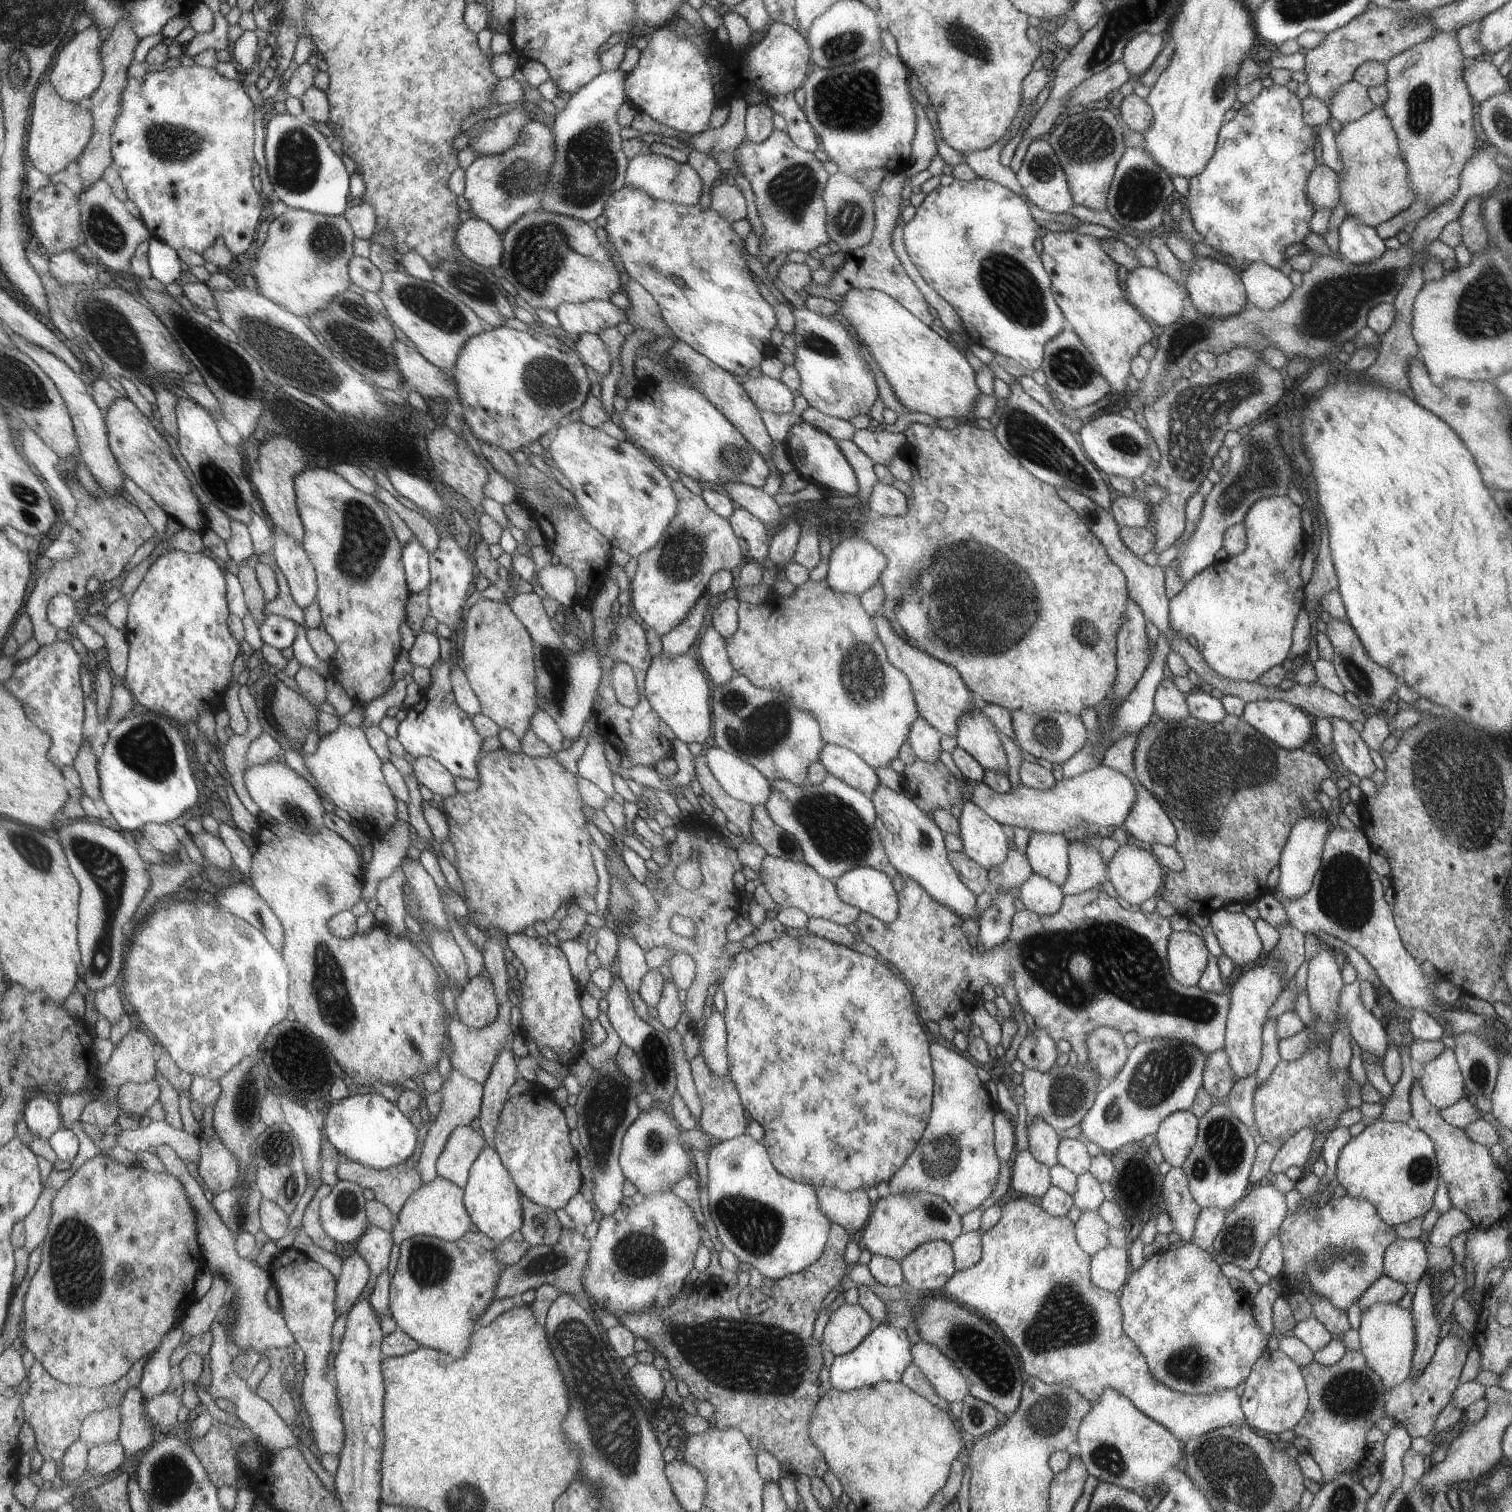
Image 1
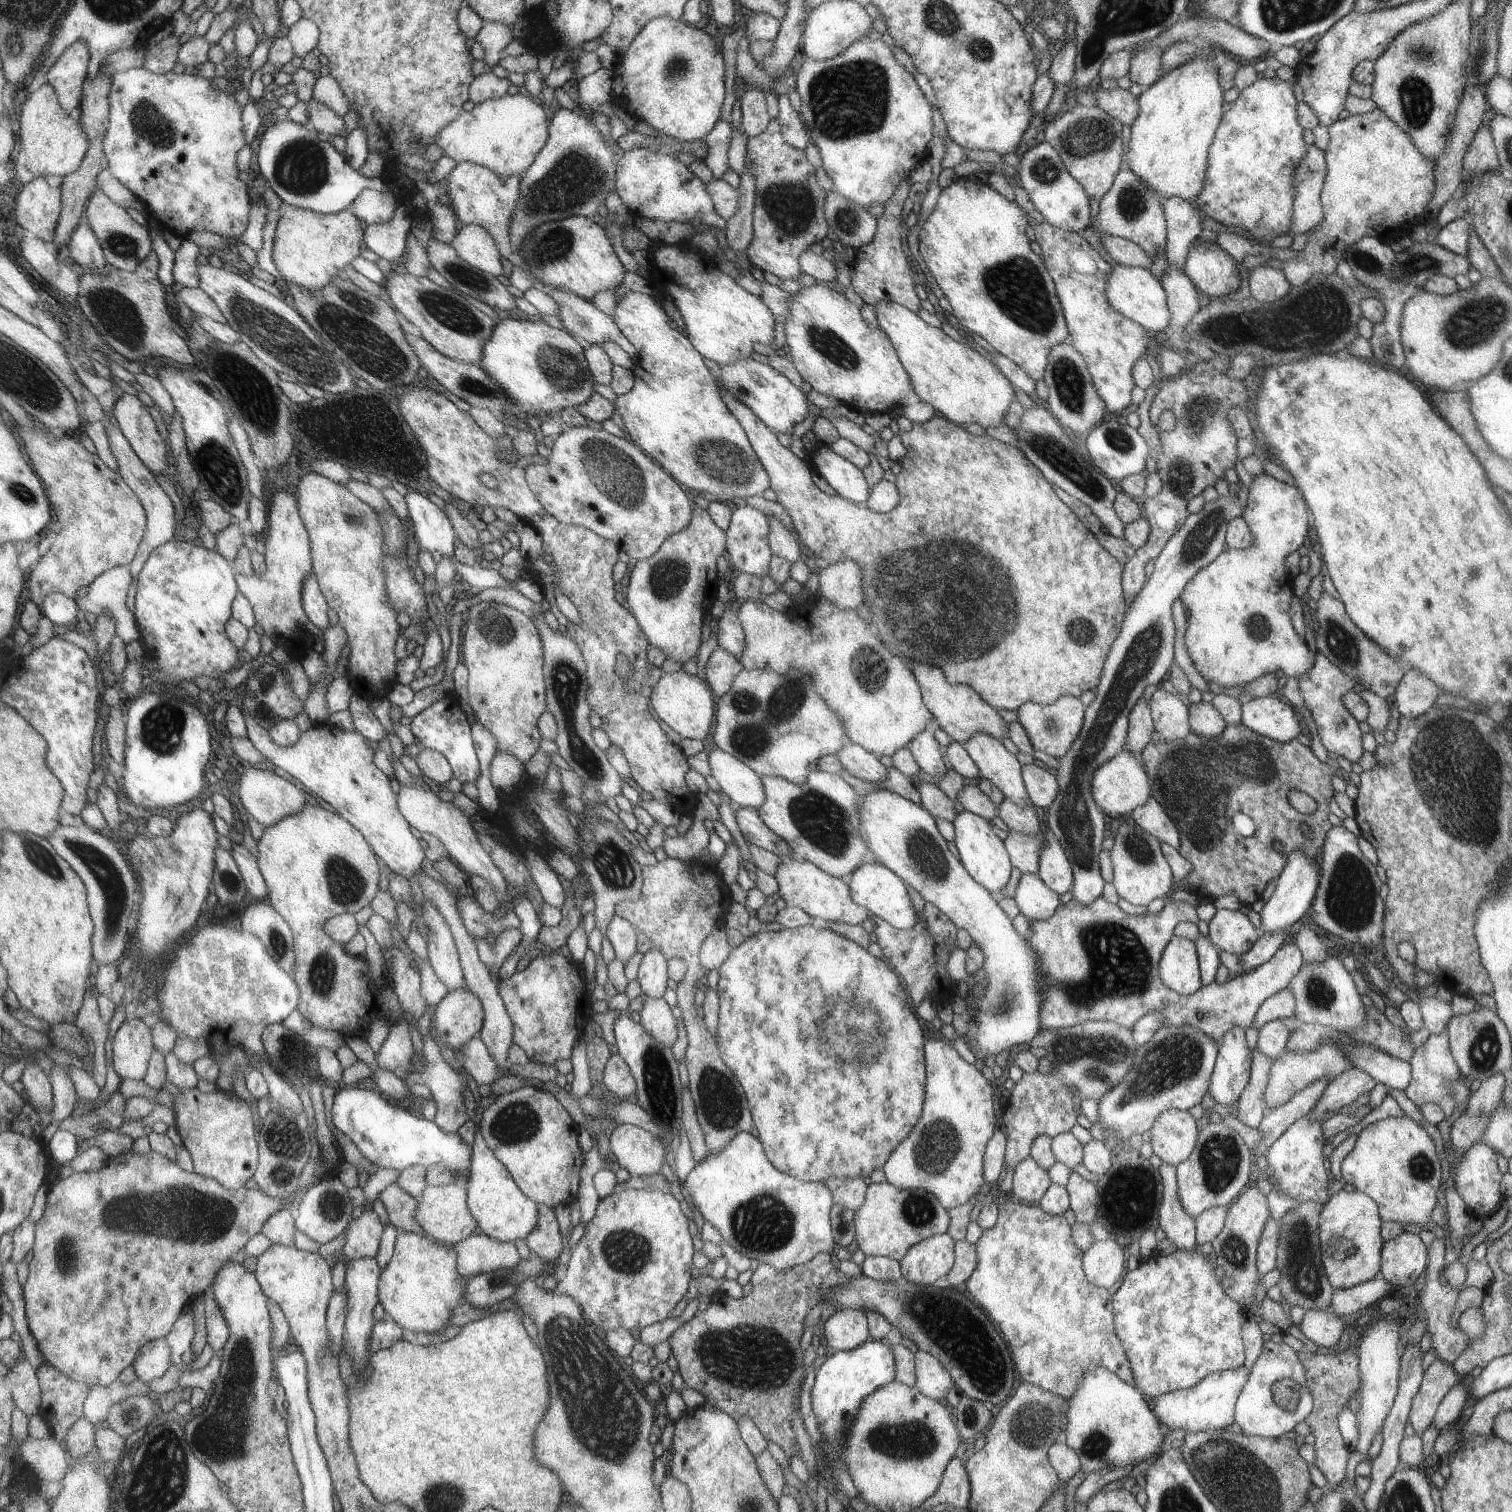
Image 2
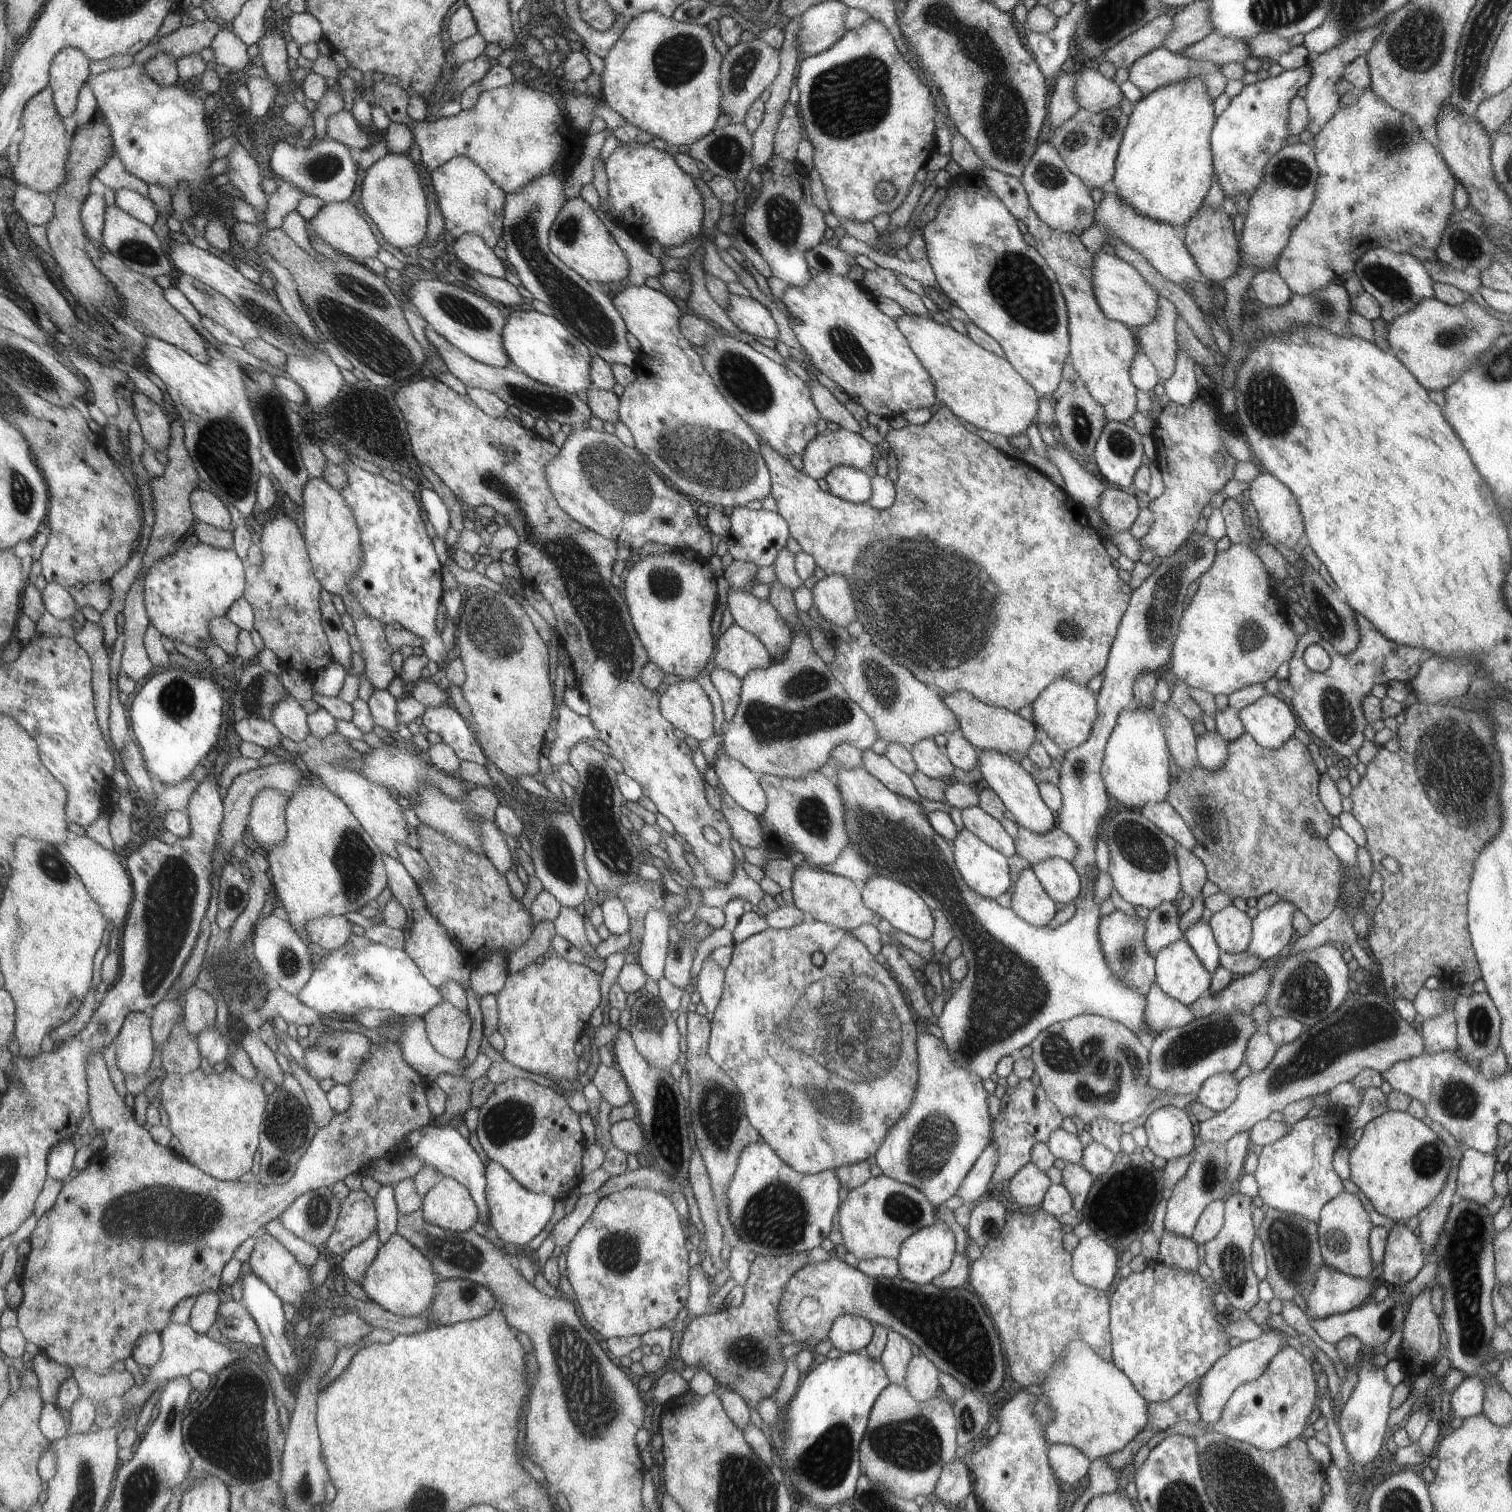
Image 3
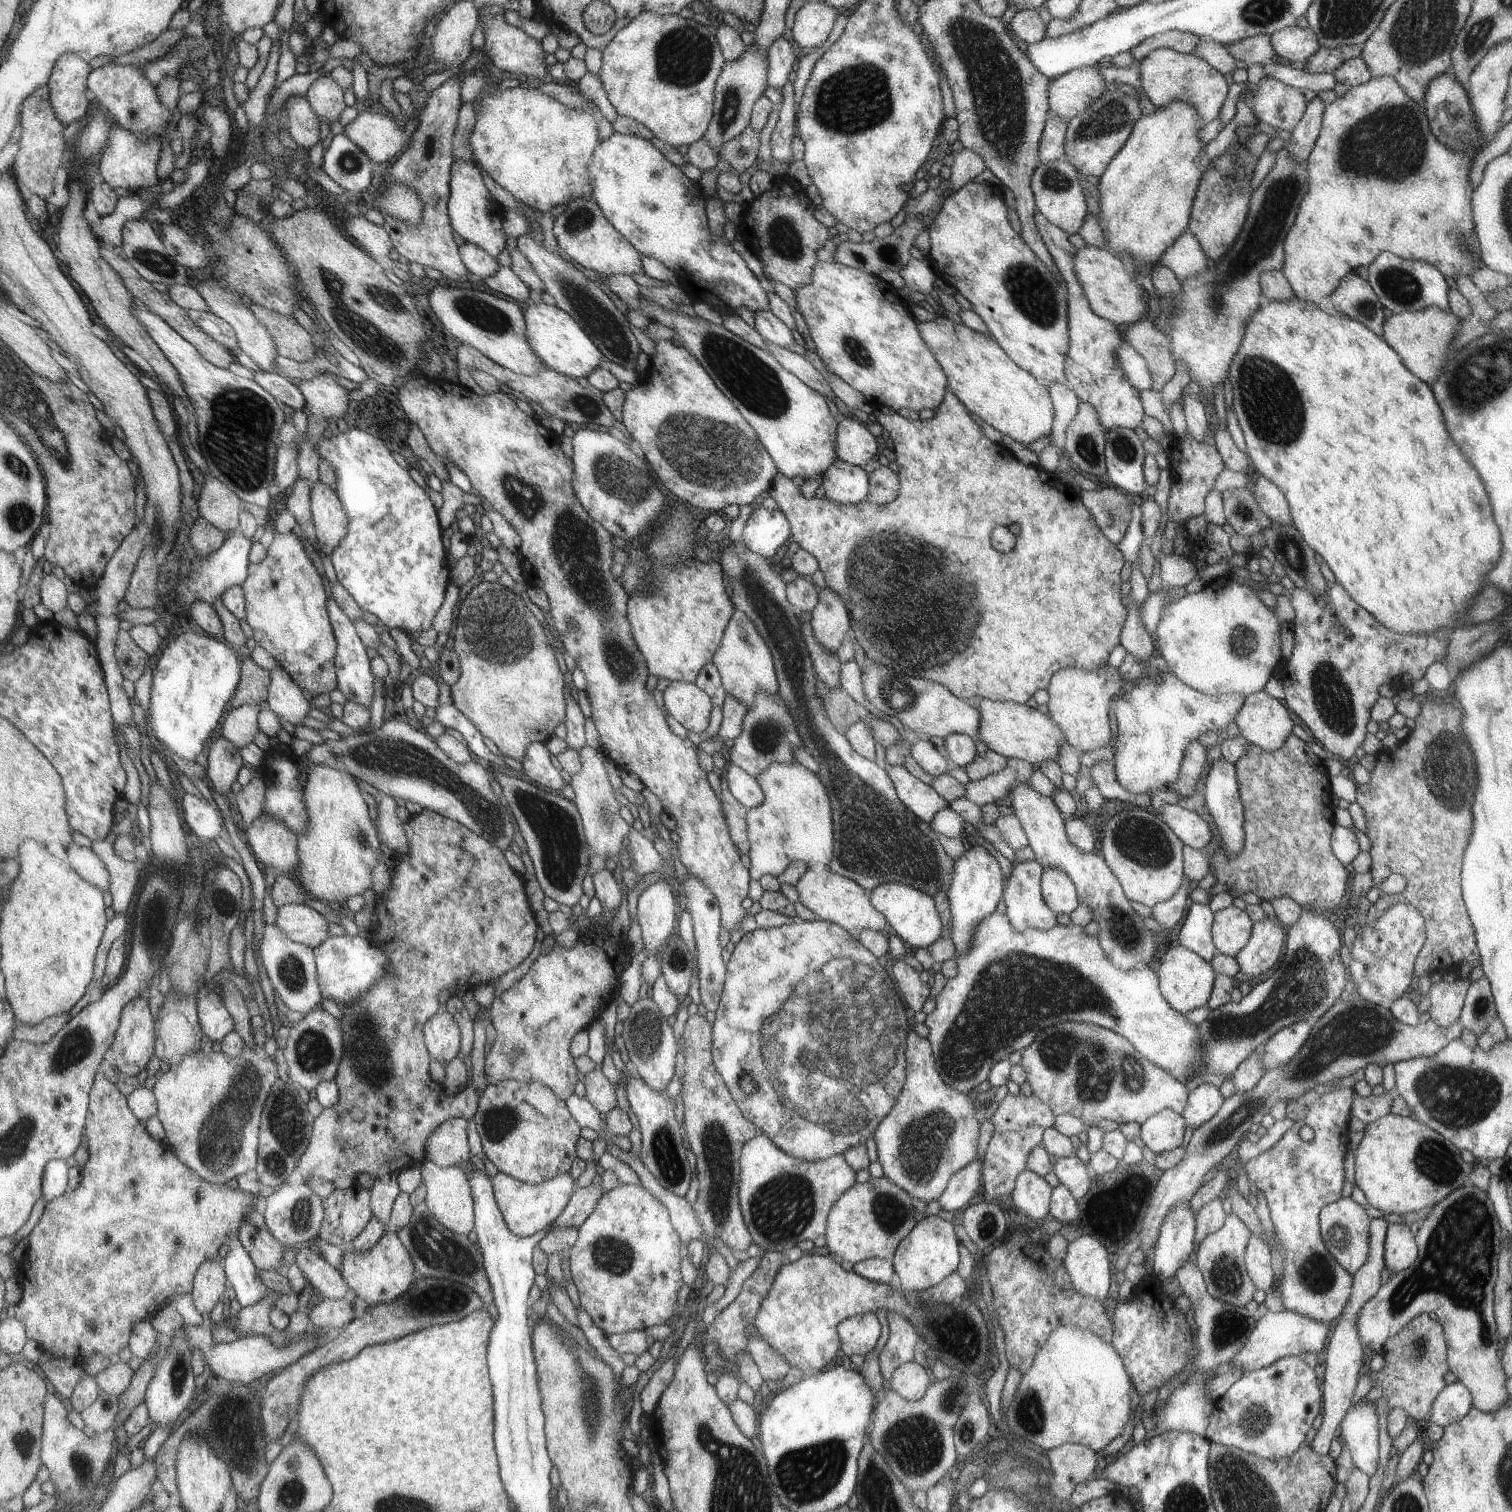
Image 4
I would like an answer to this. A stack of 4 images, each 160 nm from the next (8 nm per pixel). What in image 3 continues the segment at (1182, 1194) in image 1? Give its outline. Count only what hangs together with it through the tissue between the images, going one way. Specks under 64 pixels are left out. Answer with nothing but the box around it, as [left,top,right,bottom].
[1157,1230,1199,1271]

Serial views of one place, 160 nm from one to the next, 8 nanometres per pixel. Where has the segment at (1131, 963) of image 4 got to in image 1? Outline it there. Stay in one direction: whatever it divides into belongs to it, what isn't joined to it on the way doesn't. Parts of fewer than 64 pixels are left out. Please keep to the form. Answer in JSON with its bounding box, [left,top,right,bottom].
[957,707,1007,775]

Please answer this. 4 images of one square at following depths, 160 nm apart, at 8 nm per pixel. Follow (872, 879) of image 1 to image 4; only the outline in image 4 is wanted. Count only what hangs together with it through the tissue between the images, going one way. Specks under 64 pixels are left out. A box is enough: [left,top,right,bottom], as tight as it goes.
[869,882,941,948]

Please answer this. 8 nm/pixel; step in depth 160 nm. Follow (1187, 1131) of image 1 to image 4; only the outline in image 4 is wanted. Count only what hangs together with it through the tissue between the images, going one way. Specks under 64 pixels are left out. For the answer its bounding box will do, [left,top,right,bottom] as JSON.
[1139,1109,1186,1155]

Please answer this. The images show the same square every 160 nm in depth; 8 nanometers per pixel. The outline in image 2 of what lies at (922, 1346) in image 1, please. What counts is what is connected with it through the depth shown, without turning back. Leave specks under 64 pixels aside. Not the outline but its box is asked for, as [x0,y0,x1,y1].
[914,1350,954,1400]

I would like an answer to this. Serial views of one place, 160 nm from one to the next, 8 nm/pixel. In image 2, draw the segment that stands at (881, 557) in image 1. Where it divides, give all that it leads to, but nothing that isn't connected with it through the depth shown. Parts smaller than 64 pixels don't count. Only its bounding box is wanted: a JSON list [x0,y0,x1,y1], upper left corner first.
[816,559,864,610]

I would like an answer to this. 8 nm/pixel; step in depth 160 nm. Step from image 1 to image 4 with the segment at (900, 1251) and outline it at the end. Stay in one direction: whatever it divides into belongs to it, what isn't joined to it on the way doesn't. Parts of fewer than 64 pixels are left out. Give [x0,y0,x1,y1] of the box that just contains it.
[821,1177,916,1264]

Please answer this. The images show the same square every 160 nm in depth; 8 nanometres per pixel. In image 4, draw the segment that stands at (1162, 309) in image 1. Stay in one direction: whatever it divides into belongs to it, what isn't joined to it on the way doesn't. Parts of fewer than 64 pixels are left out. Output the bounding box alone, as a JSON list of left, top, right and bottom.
[1074,245,1146,325]

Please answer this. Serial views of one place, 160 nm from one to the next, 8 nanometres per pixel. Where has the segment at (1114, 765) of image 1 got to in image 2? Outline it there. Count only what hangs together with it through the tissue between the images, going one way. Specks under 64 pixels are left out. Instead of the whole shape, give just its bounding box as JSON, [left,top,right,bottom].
[1123,698,1154,754]

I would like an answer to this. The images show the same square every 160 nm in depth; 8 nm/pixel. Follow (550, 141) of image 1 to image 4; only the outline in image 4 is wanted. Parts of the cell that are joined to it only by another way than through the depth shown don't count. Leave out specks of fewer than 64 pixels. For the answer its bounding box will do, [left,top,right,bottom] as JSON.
[448,160,508,257]

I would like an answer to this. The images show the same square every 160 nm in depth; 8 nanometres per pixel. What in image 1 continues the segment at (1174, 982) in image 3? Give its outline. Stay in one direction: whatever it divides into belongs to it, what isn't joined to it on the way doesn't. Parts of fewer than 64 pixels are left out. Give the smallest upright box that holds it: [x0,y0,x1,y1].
[1167,931,1209,987]

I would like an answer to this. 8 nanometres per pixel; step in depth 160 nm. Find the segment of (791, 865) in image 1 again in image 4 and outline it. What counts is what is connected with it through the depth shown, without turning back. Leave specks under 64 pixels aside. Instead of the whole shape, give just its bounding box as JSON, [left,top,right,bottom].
[794,865,885,932]

